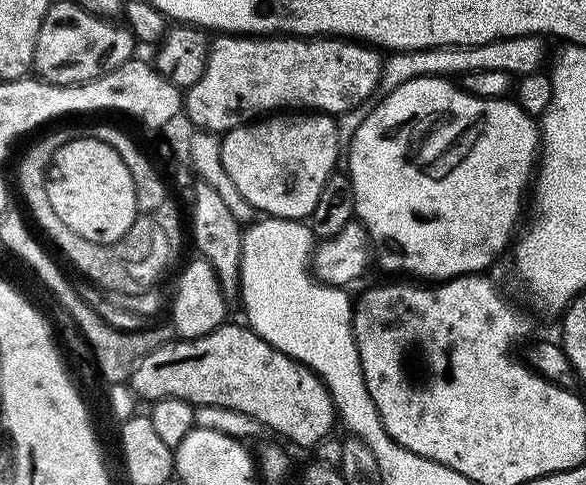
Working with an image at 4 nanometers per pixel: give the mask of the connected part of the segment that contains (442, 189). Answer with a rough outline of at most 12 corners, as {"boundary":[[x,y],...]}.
{"boundary":[[446,77],[349,138],[381,268],[482,274],[517,233],[541,129]]}

